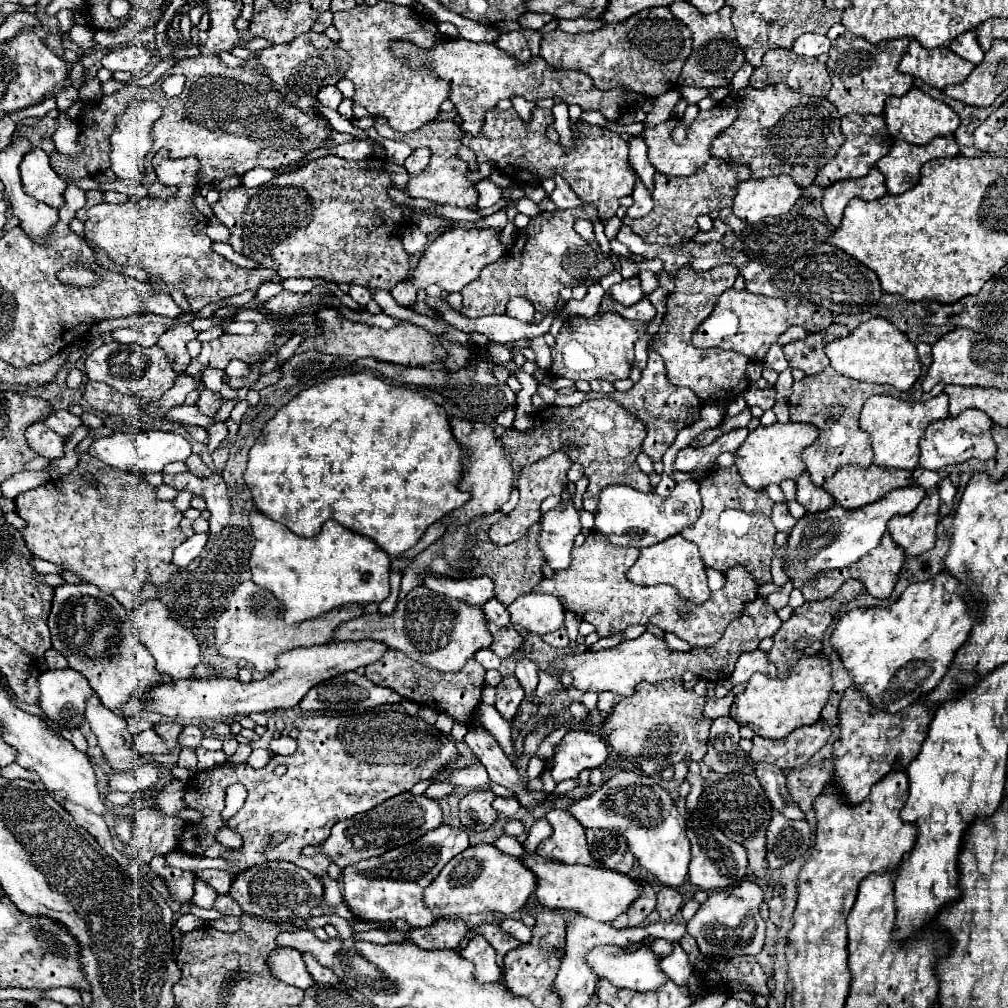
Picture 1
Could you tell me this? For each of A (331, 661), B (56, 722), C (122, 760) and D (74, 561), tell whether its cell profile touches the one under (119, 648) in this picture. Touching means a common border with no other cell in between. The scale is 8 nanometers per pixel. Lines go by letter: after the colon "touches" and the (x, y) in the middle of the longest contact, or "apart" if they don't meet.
A: touches (156, 687)
B: touches (84, 676)
C: touches (104, 705)
D: touches (98, 587)

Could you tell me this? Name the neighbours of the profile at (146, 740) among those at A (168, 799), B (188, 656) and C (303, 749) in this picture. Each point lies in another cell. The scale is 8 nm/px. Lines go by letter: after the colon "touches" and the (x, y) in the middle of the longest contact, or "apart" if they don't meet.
A: apart
B: apart
C: apart

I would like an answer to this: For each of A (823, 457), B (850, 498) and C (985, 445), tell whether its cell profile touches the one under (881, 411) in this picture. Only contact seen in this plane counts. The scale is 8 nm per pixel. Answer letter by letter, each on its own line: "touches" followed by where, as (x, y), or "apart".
A: touches (860, 413)
B: touches (891, 467)
C: touches (923, 435)

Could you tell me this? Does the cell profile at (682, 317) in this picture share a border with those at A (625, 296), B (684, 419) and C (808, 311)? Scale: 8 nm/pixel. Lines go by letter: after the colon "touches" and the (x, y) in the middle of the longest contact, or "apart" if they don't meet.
A: apart
B: touches (669, 379)
C: touches (715, 346)

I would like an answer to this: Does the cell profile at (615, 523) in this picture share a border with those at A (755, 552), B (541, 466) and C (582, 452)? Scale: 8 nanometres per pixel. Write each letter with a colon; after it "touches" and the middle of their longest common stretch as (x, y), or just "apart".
A: touches (700, 511)
B: apart
C: touches (621, 485)

